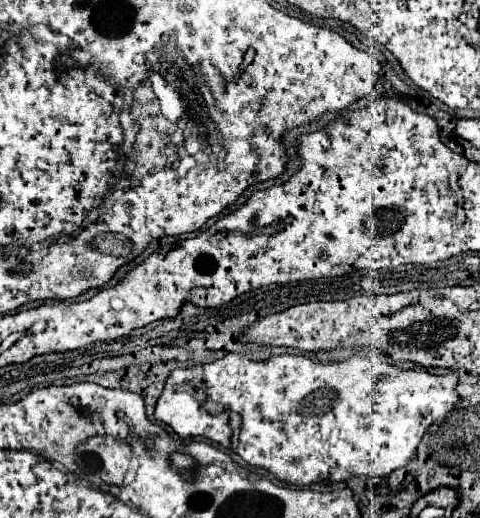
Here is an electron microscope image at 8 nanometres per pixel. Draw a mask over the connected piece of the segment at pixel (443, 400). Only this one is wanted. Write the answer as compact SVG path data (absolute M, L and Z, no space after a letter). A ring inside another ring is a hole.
M226 352L224 358L216 362L172 370L158 398L154 416L172 426L182 438L204 436L228 448L232 432L226 428L228 420L222 412L234 412L240 416L236 454L252 466L266 468L282 482L308 486L326 480L340 482L352 476L388 476L396 468L408 466L418 458L416 448L424 432L462 402L460 394L454 392L456 386L456 372L434 376L426 370L400 370L364 352L354 352L342 362L320 362L296 354L280 354L256 362L242 354ZM206 406L220 410L208 410L208 414L204 414L202 410Z

